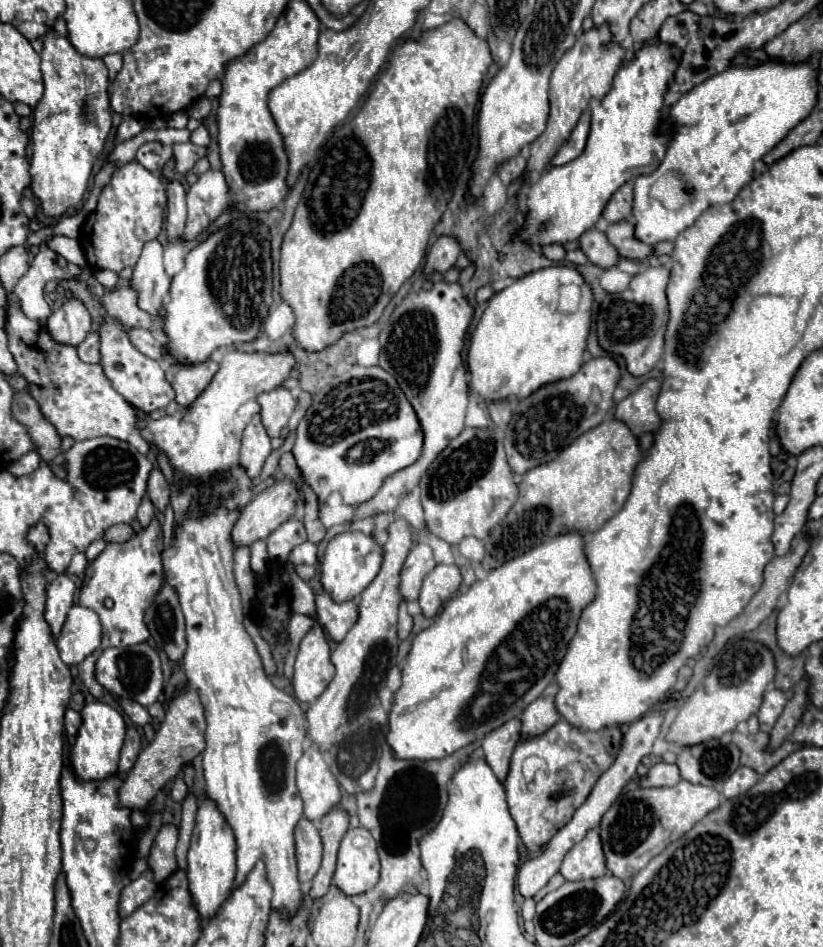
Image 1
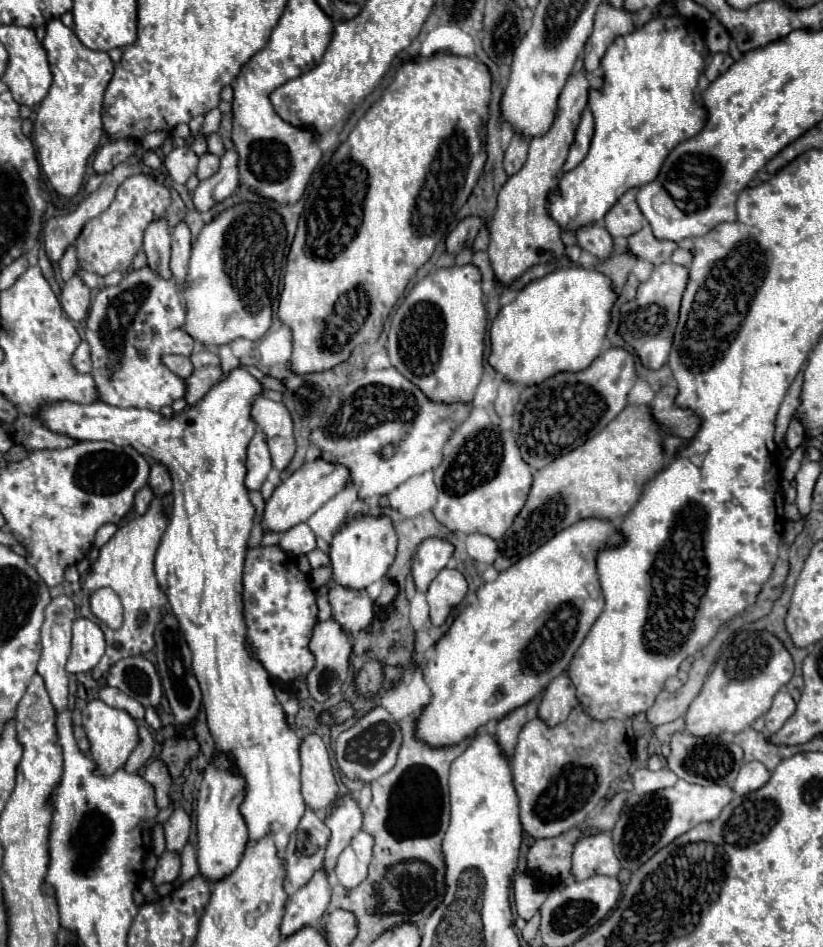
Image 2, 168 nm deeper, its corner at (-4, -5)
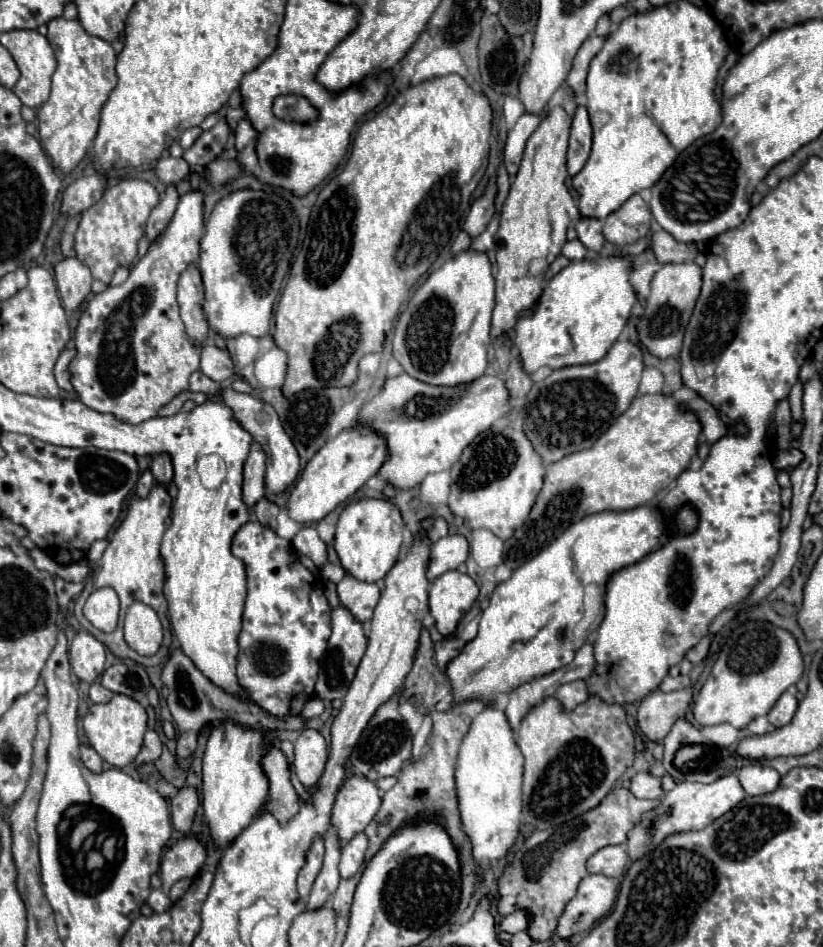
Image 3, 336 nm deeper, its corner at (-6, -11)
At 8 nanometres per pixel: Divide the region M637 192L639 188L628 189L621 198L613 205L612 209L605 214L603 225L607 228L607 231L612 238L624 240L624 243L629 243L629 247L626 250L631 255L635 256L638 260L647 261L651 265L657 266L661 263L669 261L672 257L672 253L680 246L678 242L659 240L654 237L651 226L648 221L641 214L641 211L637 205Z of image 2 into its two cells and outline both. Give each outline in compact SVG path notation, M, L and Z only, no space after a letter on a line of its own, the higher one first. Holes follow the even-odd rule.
M639 188L628 189L605 214L603 225L615 240L625 240L642 228L645 218L637 205L637 192Z
M646 219L640 231L633 233L633 236L626 237L624 243L629 243L629 247L626 247L628 253L654 266L669 261L672 253L680 246L678 242L659 240L654 237Z

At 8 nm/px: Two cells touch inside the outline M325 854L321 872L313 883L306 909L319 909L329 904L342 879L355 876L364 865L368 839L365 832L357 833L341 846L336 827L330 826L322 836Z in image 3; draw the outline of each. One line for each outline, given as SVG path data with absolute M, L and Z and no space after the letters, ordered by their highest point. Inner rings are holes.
M330 826L322 838L325 846L324 861L306 904L306 909L310 910L328 905L331 895L342 880L339 871L342 846L336 827Z
M365 832L357 833L350 841L342 846L341 858L339 862L340 877L349 879L355 876L364 865L364 859L368 847L368 839Z

